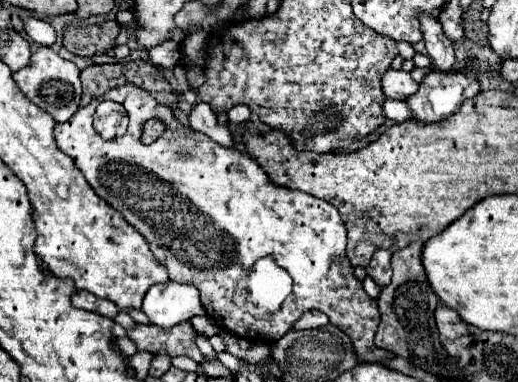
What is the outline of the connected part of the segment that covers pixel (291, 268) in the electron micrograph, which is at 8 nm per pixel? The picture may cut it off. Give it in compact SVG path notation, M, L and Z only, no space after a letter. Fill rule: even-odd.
M121 85L103 95L101 101L115 101L125 107L129 115L127 133L117 139L103 139L101 135L97 135L97 131L93 129L93 115L99 101L93 101L89 107L81 107L67 123L55 127L57 147L73 157L77 169L85 175L95 193L113 209L117 209L125 217L125 221L147 239L157 261L167 267L169 279L193 283L199 289L201 303L209 317L219 325L219 329L253 343L277 343L277 339L281 339L281 335L285 335L305 311L317 309L329 317L331 325L349 335L359 363L381 363L387 357L395 357L395 353L387 353L373 343L375 331L381 321L377 301L365 293L363 285L353 275L353 265L345 255L347 231L339 217L339 211L333 205L303 191L293 191L269 183L269 177L261 173L253 159L239 153L237 149L221 147L207 135L181 125L173 117L169 107L159 105L147 91L135 85ZM149 119L163 121L167 129L155 143L143 145L141 131L145 121ZM261 257L273 257L275 263L283 267L293 279L291 295L283 301L279 311L267 317L255 317L235 301L235 287L241 279L241 273L251 269Z

